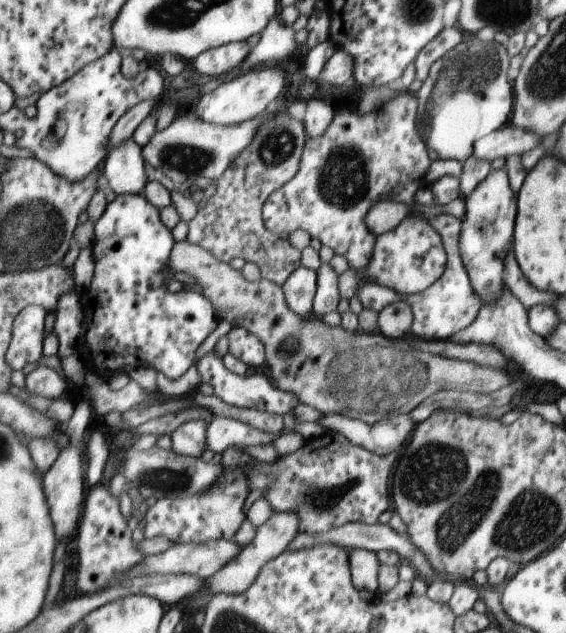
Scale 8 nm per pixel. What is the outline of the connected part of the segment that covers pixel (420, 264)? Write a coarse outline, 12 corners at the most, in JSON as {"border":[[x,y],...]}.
{"border":[[407,214],[374,237],[371,261],[337,276],[348,301],[360,281],[414,295],[447,262],[429,220]]}

